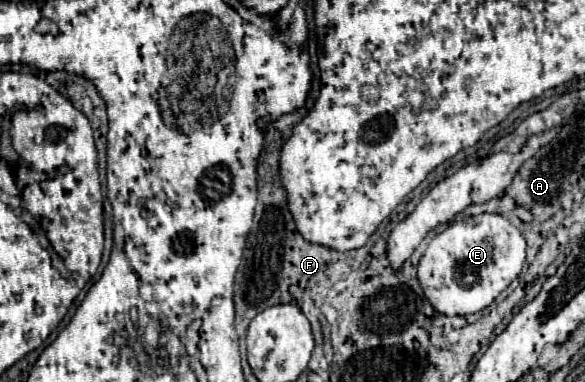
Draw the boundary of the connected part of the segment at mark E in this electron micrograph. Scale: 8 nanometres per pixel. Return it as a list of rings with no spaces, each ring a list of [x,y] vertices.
[[[482,213],[450,223],[438,233],[418,263],[418,281],[426,299],[442,315],[470,315],[488,307],[522,271],[526,241],[502,215]]]

